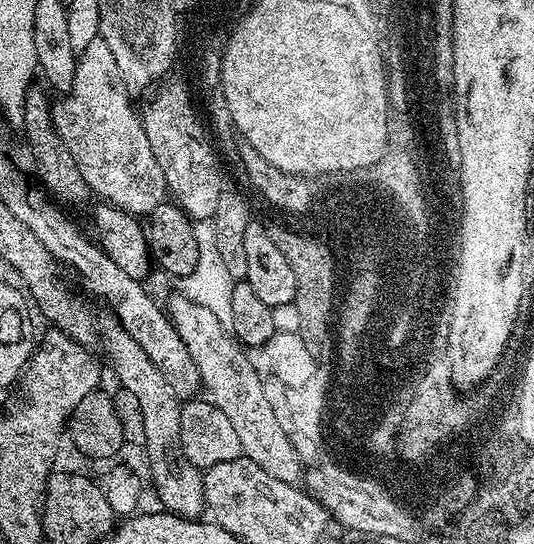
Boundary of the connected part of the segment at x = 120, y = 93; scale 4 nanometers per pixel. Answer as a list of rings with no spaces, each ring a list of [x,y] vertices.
[[[100,39],[88,43],[86,50],[78,54],[76,75],[69,92],[58,98],[52,105],[56,131],[60,131],[60,139],[68,143],[68,151],[72,151],[74,157],[84,159],[86,181],[91,187],[96,187],[97,196],[99,193],[103,202],[117,205],[119,209],[135,215],[149,215],[156,206],[167,200],[168,190],[164,174],[156,163],[152,148],[149,147],[139,110],[134,110],[134,105],[130,102],[133,101],[132,94],[126,89],[108,43]]]

